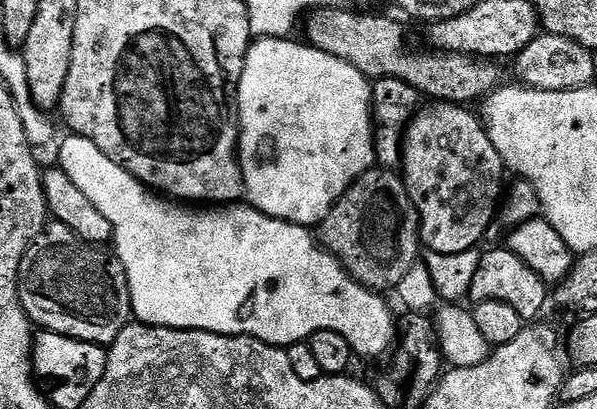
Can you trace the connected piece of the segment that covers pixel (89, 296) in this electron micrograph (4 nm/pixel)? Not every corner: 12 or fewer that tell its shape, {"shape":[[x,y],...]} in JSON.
{"shape":[[83,242],[18,270],[37,329],[111,346],[133,319],[119,260]]}

